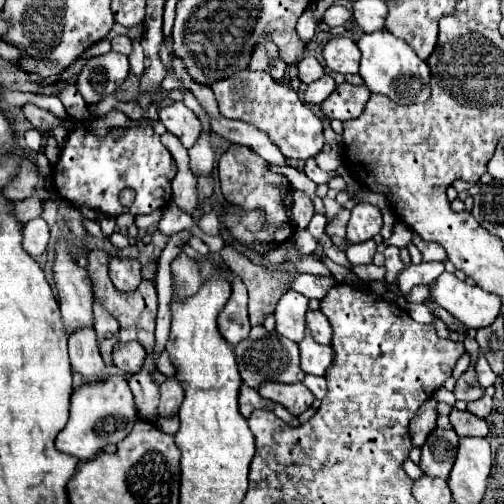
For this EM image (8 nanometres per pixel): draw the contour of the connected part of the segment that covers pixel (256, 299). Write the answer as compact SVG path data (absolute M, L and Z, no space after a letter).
M232 242L224 244L220 256L226 260L226 266L232 270L232 274L236 274L248 288L250 324L262 324L264 318L274 312L276 302L284 294L284 286L278 284L278 280L272 278L272 274L262 266L252 264L244 254L240 254Z

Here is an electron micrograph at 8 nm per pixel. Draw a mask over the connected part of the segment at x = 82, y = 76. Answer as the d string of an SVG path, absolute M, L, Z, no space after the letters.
M108 52L88 58L82 70L76 74L76 88L86 104L96 104L114 94L130 74L128 56Z

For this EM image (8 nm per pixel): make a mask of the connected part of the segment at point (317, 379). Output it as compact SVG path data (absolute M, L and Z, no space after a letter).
M308 374L306 378L304 378L304 386L316 396L316 398L324 398L326 396L326 378L324 376L312 376L312 374Z

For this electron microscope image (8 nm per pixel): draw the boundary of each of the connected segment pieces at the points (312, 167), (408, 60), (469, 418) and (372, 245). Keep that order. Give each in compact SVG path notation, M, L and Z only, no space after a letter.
M312 158L306 160L304 172L306 172L306 176L308 176L312 182L316 182L316 184L326 184L326 182L330 182L332 178L338 178L338 176L340 176L338 170L334 170L334 172L324 172L324 170L320 170Z
M388 30L364 34L358 40L358 48L362 52L360 60L360 76L364 84L374 94L384 94L398 104L416 104L424 102L430 96L430 74L428 64L416 56L416 52L400 38L390 34Z
M454 408L450 412L450 422L458 436L486 436L488 434L488 424L466 410L462 412Z
M366 240L362 244L352 244L346 250L346 256L350 260L350 264L372 264L372 258L376 254L376 242L374 240Z

